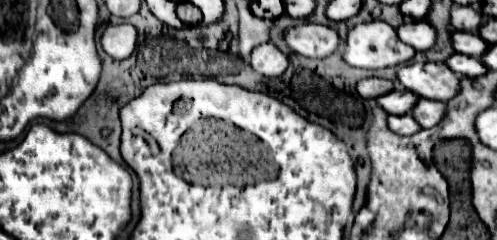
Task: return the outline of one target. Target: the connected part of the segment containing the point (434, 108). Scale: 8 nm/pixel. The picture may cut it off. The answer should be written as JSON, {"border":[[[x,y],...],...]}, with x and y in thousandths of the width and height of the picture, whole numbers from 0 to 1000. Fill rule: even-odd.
{"border":[[[841,413],[837,438],[829,446],[825,479],[833,488],[833,504],[849,538],[861,538],[861,529],[877,521],[885,504],[885,488],[893,479],[893,429],[889,421],[869,421],[869,413]]]}

